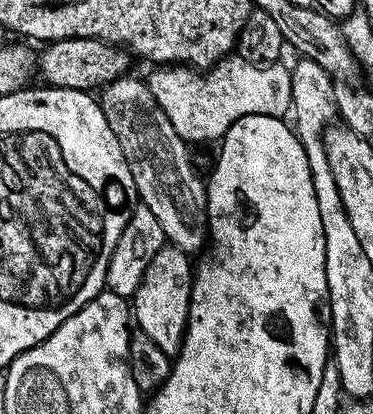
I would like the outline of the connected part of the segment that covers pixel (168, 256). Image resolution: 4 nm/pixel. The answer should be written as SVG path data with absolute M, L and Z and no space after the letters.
M167 242L157 254L153 254L153 262L145 268L140 285L133 297L133 320L138 331L149 334L165 354L174 357L183 344L183 335L187 329L187 311L191 301L191 282L193 279L193 260L173 243Z

